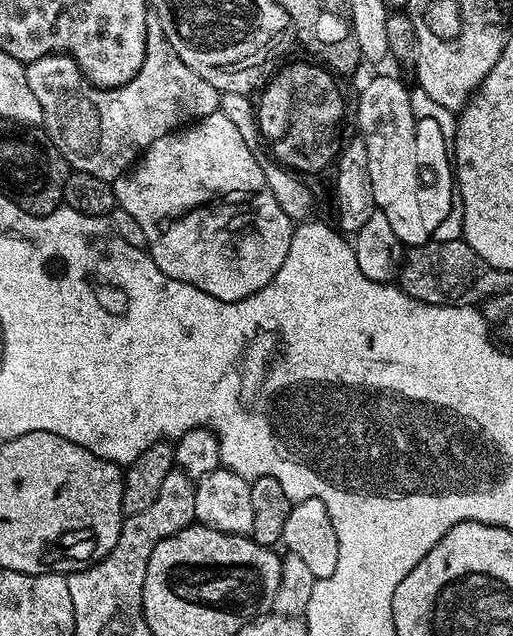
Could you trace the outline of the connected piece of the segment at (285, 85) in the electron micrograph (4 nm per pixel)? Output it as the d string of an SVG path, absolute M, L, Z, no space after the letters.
M292 63L289 67L282 68L272 80L269 78L263 84L259 92L260 103L258 99L255 104L259 138L261 135L268 142L267 150L277 163L297 173L324 171L327 167L329 170L335 164L342 146L340 122L344 119L344 99L340 96L339 85L336 84L337 76L327 66L312 63Z

